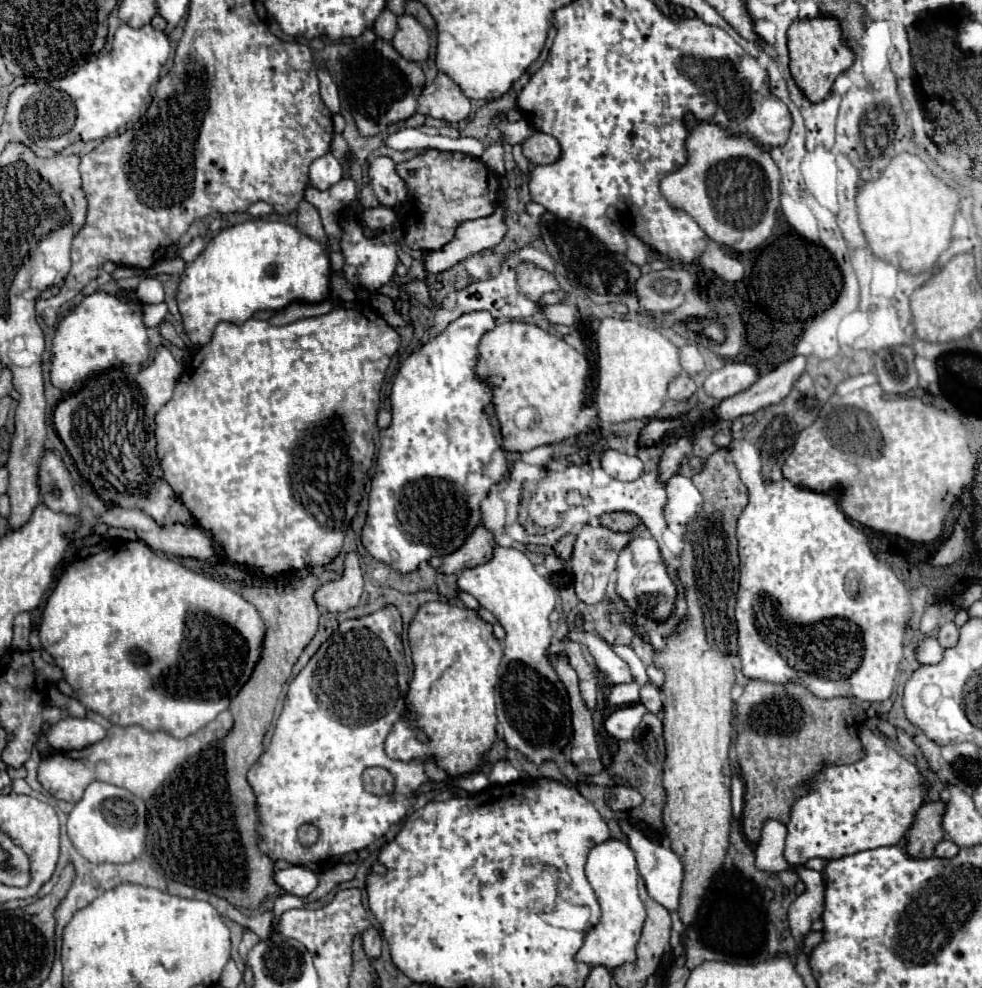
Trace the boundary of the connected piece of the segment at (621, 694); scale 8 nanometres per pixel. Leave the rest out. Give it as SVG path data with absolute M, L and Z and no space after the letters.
M636 681L613 685L608 701L611 705L624 706L640 702L640 686Z

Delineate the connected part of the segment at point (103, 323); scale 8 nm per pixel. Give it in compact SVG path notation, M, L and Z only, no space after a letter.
M97 291L87 295L67 317L57 325L53 339L51 381L63 393L73 391L85 377L101 373L117 363L141 365L149 357L147 327L143 323L141 303L121 301L113 295Z

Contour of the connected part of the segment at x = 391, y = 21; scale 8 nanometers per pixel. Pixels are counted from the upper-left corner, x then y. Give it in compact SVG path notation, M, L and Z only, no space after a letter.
M385 9L379 15L379 19L375 21L375 33L377 33L377 37L381 37L385 41L391 41L395 31L397 31L397 15L393 15L389 9Z

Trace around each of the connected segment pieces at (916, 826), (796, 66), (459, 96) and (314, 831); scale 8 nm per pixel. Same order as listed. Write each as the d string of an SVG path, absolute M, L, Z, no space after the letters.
M935 801L923 805L917 815L913 825L907 831L907 853L909 857L921 857L929 859L933 857L935 845L945 837L941 829L941 817L943 817L945 805Z
M815 17L807 21L795 21L787 31L787 45L793 81L809 101L823 101L831 93L831 85L837 75L847 71L855 59L851 49L841 39L841 27L837 19Z
M439 73L437 79L431 83L431 87L423 89L419 97L419 113L429 115L433 119L457 123L467 119L469 111L471 101L445 73Z
M301 825L301 829L297 831L297 837L303 845L313 845L319 837L319 829L315 825Z

